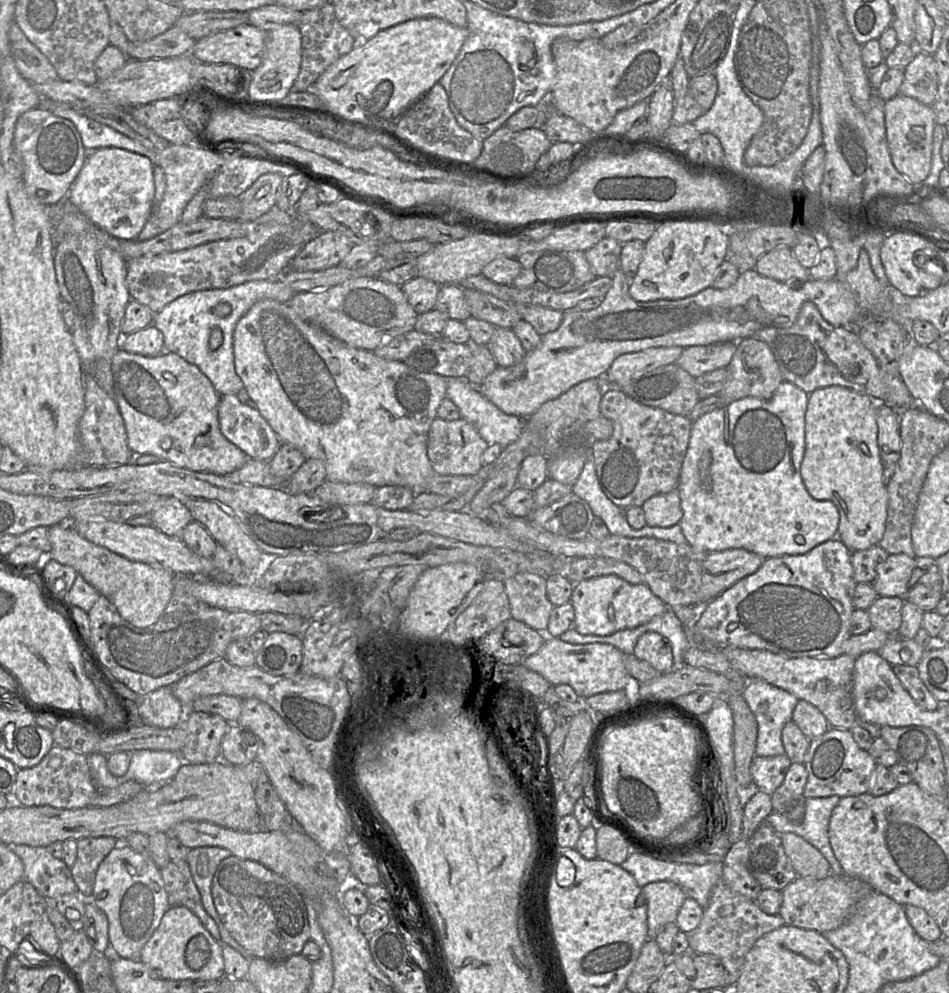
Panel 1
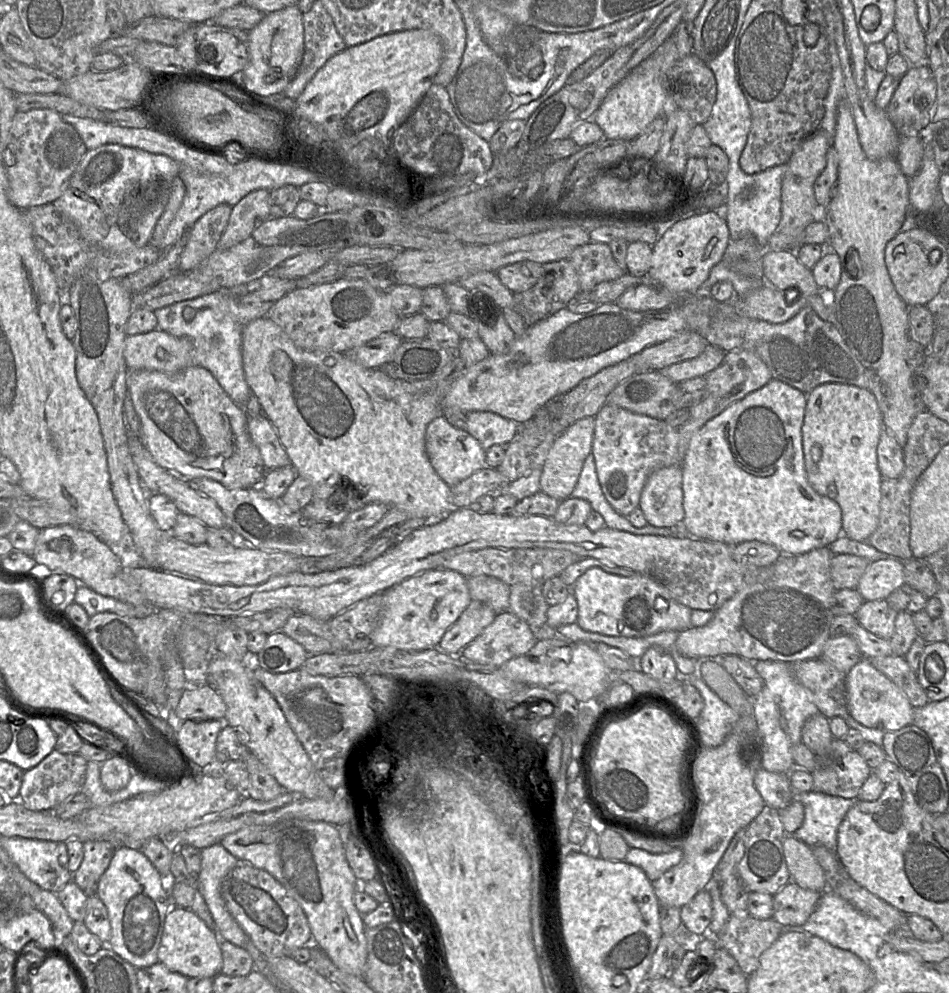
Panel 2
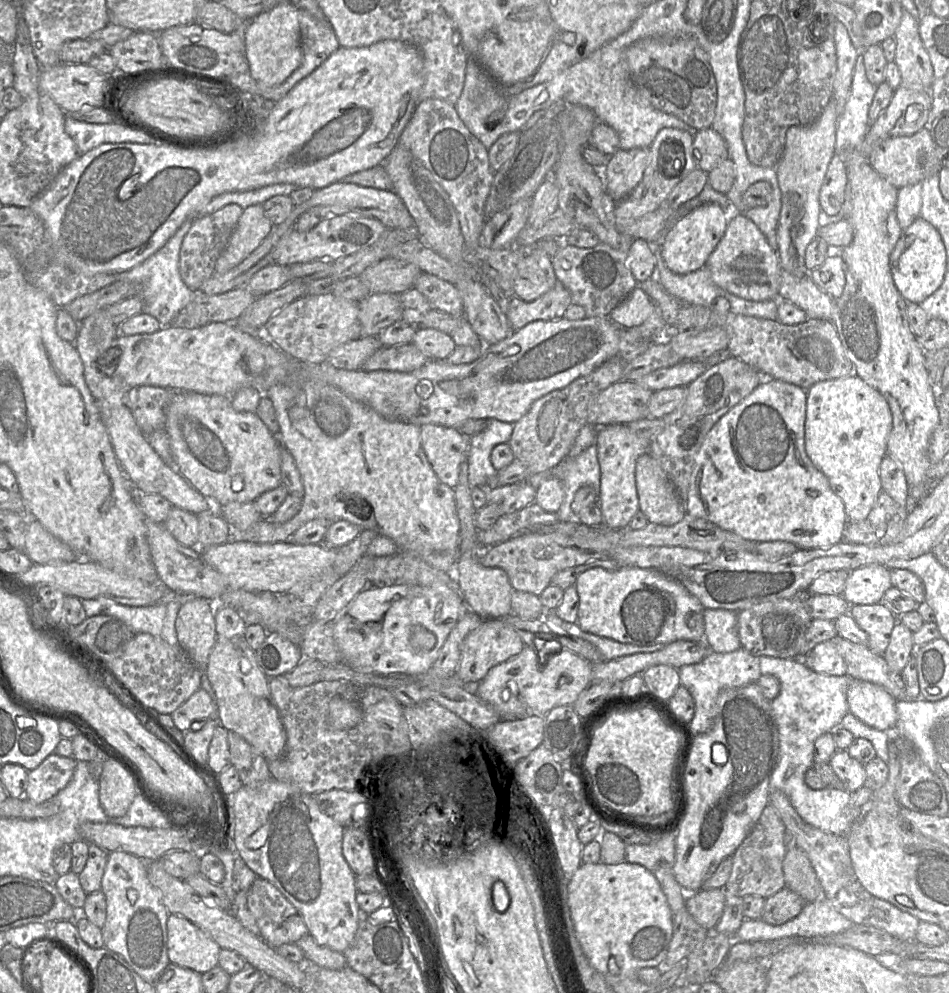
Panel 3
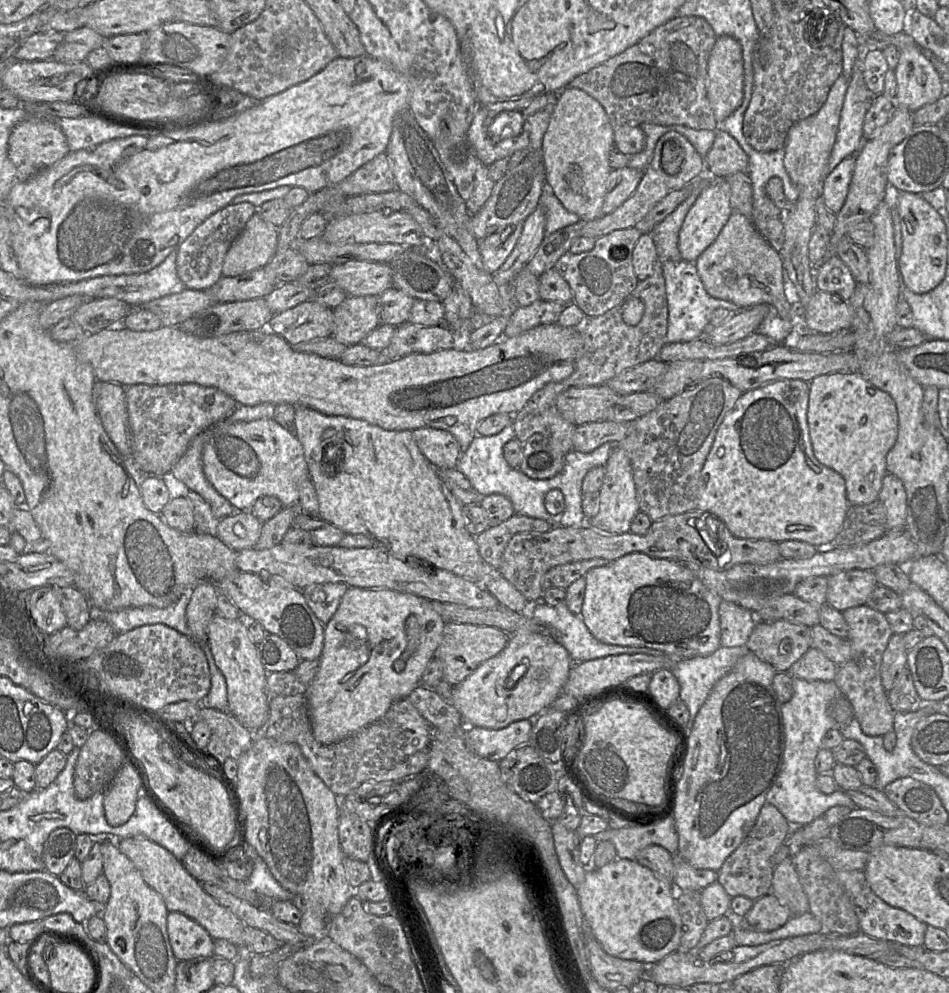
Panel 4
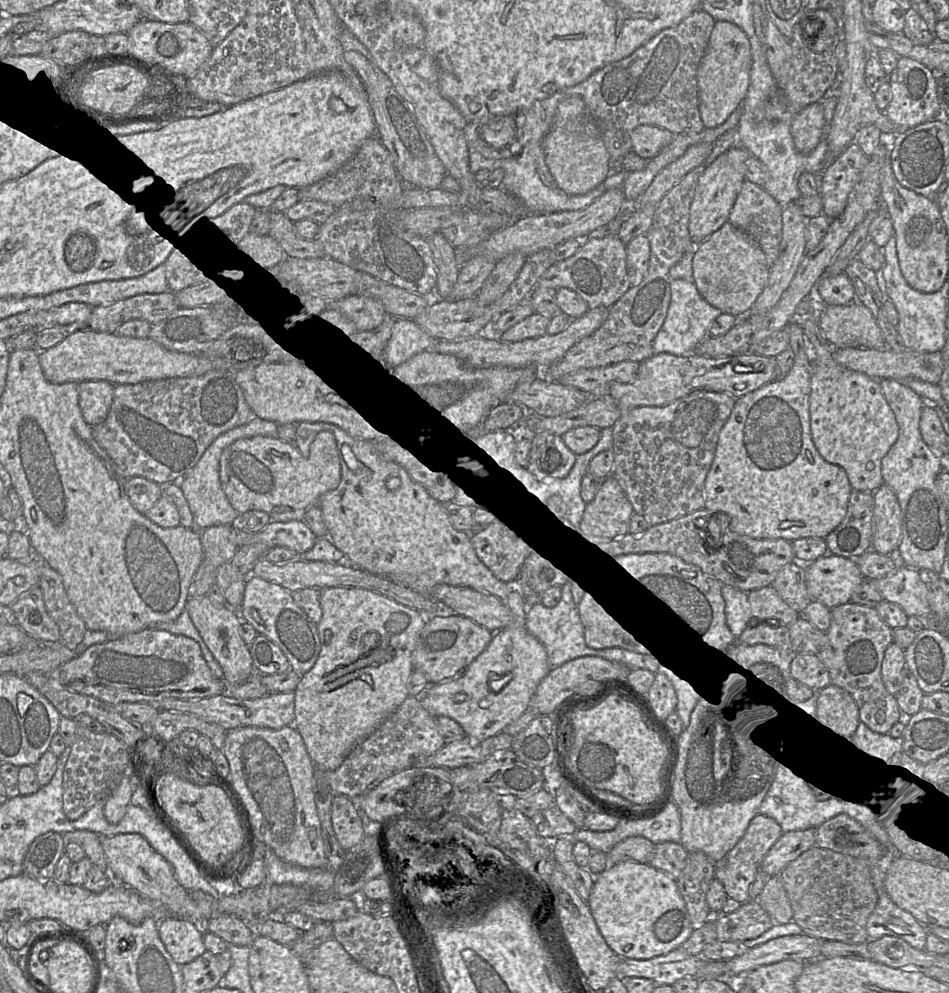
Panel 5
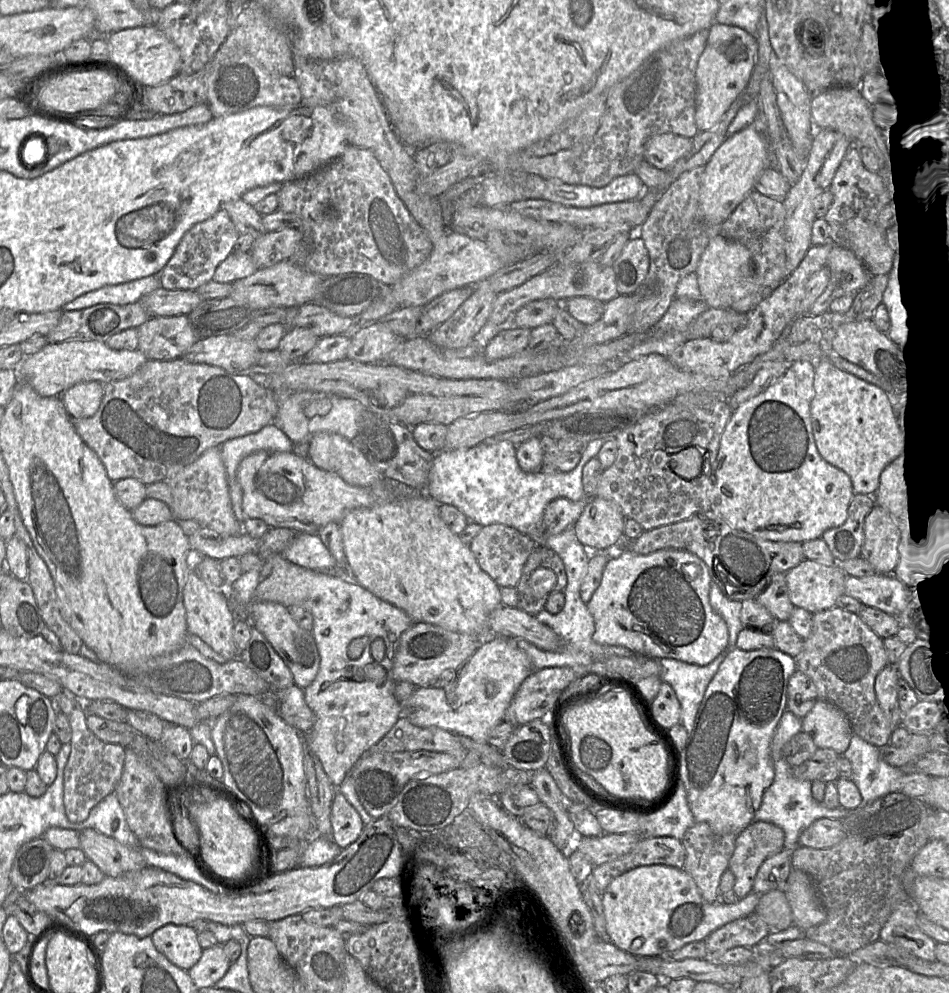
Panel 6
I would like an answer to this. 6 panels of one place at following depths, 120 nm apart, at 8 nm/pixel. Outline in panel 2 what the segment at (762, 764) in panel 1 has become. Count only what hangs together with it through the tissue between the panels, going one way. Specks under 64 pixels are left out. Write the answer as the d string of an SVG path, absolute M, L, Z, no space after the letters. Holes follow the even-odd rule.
M761 767L754 776L754 786L765 804L779 811L786 808L794 799L789 774L769 772Z

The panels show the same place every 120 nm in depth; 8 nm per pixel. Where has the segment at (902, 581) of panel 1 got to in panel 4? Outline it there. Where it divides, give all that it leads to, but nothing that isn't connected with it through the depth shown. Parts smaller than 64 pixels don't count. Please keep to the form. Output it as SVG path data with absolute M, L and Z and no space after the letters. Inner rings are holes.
M873 570L841 571L828 576L826 604L841 612L864 605L877 585Z

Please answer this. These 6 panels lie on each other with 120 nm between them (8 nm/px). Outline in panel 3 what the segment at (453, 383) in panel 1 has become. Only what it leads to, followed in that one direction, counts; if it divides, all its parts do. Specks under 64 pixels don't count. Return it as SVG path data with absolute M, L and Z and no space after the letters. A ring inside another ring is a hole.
M486 419L485 429L469 438L469 482L472 487L485 489L498 487L494 485L497 470L493 467L490 456L493 448L511 439L514 424L496 419Z

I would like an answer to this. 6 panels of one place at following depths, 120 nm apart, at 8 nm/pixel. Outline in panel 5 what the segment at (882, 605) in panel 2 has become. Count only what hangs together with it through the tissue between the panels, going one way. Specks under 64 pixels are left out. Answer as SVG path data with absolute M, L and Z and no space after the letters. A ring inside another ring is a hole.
M848 602L830 609L831 622L825 632L827 644L817 653L817 658L829 672L831 684L847 691L858 709L857 727L871 737L884 737L898 721L905 719L900 713L894 695L889 694L881 679L881 663L888 645L893 642L893 630L880 618L875 608Z

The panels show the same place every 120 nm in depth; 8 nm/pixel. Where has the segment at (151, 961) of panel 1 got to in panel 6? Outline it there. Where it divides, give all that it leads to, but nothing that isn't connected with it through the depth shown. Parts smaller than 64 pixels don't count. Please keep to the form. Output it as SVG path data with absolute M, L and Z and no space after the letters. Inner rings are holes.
M166 924L158 928L151 939L160 953L185 971L192 968L202 956L198 933L190 925Z

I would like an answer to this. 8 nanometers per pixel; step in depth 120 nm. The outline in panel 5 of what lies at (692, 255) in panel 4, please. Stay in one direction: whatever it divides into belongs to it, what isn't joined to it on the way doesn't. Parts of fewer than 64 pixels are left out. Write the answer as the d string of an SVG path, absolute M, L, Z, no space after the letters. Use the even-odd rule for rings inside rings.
M735 145L709 164L700 176L689 216L689 233L695 245L700 244L728 221L730 211L745 180L745 161L749 154L740 145Z

